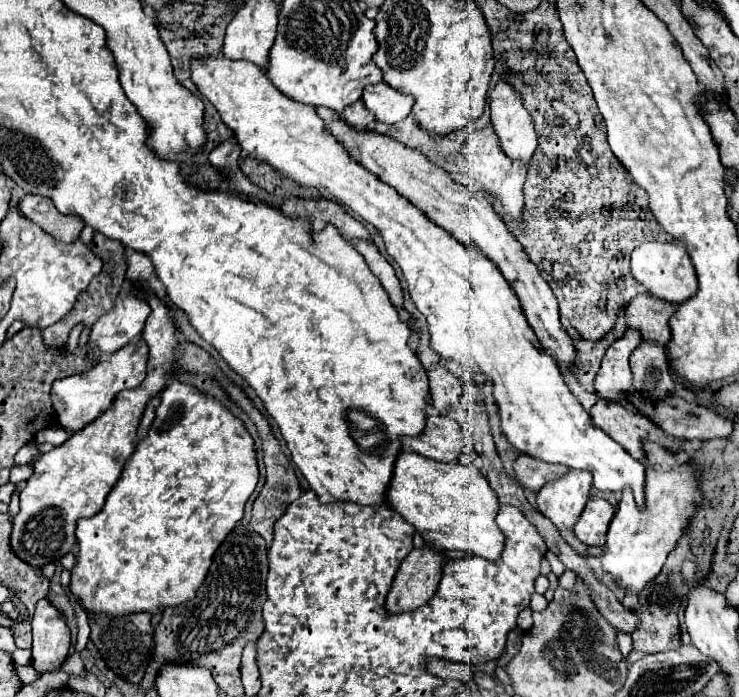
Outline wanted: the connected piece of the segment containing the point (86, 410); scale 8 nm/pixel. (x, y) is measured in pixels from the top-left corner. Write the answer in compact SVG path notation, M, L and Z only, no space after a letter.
M137 338L135 344L129 342L121 350L113 352L109 360L99 362L91 372L85 372L79 376L69 376L69 378L53 382L51 398L53 398L53 406L57 412L59 424L63 424L65 432L69 432L69 434L91 424L95 418L99 418L113 404L113 400L117 398L117 394L121 390L135 388L143 382L145 366L147 366L147 344L141 338Z

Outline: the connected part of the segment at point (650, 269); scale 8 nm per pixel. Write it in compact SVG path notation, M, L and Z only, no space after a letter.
M645 242L645 244L637 246L635 252L631 254L631 274L653 296L659 296L659 298L673 302L673 304L681 304L697 292L697 272L691 264L687 248L679 242L671 242L671 244Z

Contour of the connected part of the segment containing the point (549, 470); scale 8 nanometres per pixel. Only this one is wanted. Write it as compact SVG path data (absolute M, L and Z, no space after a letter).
M519 456L515 460L515 474L521 482L521 486L531 488L533 492L539 492L547 482L559 480L563 474L567 474L569 466L563 464L547 464L531 456Z

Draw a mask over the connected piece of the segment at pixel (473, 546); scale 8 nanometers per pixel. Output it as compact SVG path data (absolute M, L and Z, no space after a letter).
M401 452L395 462L395 476L387 492L389 506L399 512L427 544L443 550L463 550L485 560L501 558L505 536L495 524L499 498L491 490L487 478L473 464L435 462L415 452Z

